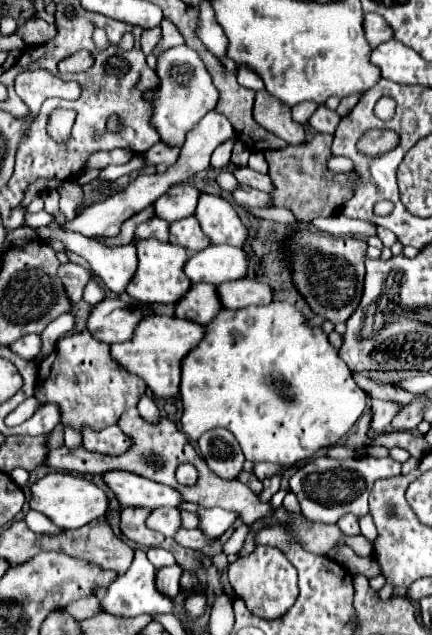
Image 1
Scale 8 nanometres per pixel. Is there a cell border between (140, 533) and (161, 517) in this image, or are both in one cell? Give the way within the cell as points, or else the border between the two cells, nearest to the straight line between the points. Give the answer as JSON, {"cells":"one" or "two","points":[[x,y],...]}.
{"cells":"two","points":[[153,509],[153,512],[147,519],[147,525],[151,527],[152,530],[155,530],[156,532],[161,532],[165,536],[165,538]]}

